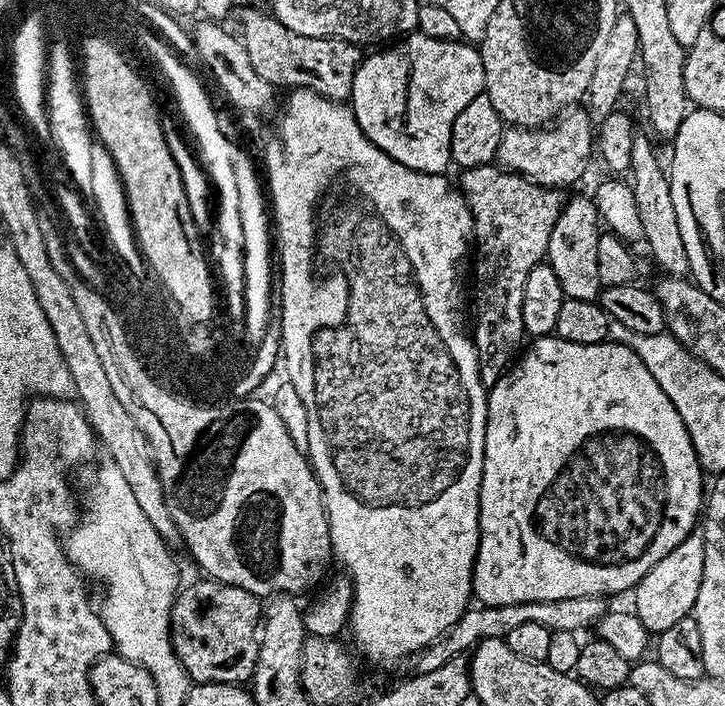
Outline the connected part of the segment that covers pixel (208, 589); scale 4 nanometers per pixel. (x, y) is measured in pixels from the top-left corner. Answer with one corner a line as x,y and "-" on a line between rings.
200,578
197,584
181,587
172,603
172,649
182,662
189,681
197,684
244,684
251,681
260,653
260,627
263,619
261,599
220,580

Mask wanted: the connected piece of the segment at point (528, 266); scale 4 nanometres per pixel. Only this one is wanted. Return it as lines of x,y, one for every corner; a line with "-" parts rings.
479,164
477,168
465,168
459,175
458,188
472,215
474,256
476,252
476,332
474,328
476,357
480,363
480,377
484,387
491,390
499,382
500,377
505,375
509,365
517,359
525,343
522,294
526,290
526,277
530,274
530,270
534,270
536,264
547,257
550,230
554,230
554,222
558,222
562,196
559,191
543,188
541,184
527,180
525,176
492,164

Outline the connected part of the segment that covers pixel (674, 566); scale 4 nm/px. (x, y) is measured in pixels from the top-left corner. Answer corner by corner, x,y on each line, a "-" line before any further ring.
692,531
650,574
646,574
636,583
634,595
636,617
646,626
649,634
659,634
670,630
674,622
682,622
682,618
693,615
698,586
702,586
702,566
704,565
704,538
699,531

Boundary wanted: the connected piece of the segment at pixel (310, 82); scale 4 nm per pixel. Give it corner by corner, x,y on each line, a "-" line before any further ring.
256,8
242,9
238,29
240,40
246,46
246,54
250,54
250,62
258,78
277,89
305,88
328,100
347,101
352,95
354,74
362,59
361,49
349,40
339,40
333,36
306,38
306,34
294,34
294,30
286,30
286,26
282,26
282,22
278,22
275,16
264,12

